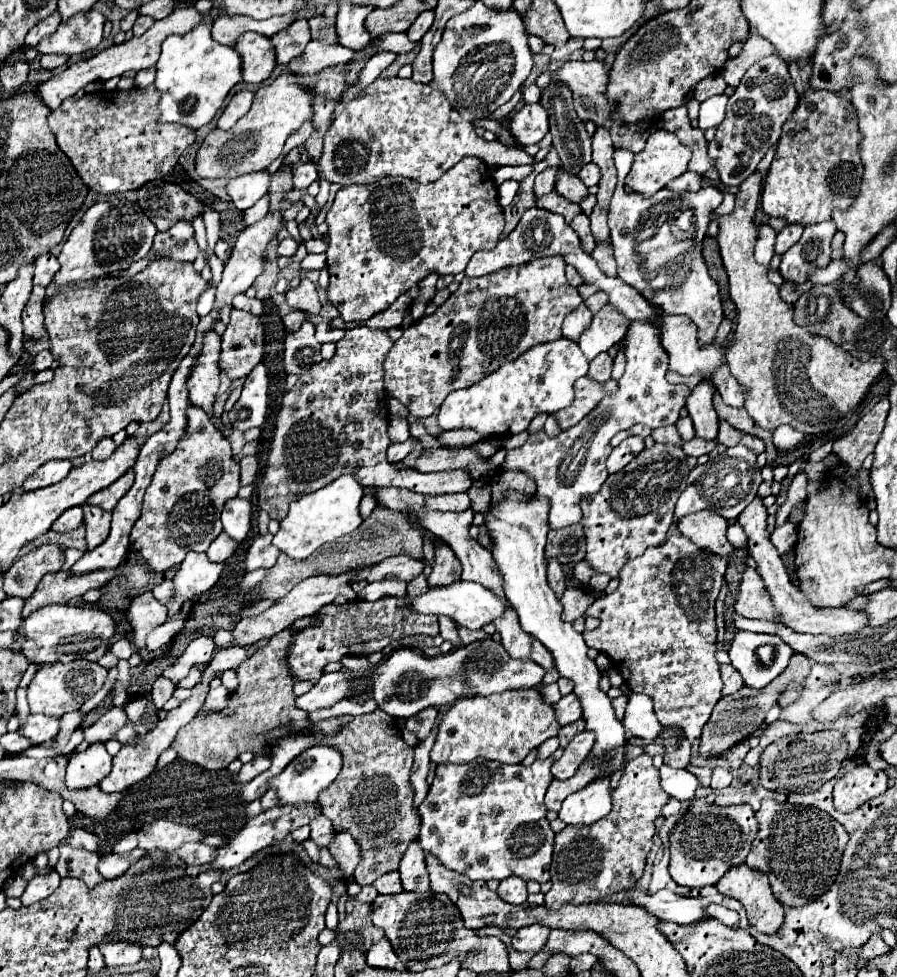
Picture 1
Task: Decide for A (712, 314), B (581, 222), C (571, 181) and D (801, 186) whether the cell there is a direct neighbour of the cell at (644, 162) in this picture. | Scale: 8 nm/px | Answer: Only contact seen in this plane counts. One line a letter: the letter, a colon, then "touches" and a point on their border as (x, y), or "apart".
A: touches (647, 195)
B: apart
C: apart
D: apart

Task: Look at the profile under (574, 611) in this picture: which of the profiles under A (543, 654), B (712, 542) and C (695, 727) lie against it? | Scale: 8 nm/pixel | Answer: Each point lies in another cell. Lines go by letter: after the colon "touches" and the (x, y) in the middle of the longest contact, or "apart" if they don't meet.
A: apart
B: apart
C: touches (591, 605)

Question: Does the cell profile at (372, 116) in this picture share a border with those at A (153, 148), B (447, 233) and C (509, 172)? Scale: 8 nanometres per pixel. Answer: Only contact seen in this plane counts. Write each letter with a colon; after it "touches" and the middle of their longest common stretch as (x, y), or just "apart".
A: apart
B: touches (450, 168)
C: touches (515, 165)

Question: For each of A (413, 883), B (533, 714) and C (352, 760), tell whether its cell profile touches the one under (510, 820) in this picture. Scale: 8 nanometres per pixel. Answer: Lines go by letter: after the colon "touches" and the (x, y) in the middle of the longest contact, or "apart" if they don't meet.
A: touches (421, 847)
B: touches (478, 758)
C: touches (420, 823)

